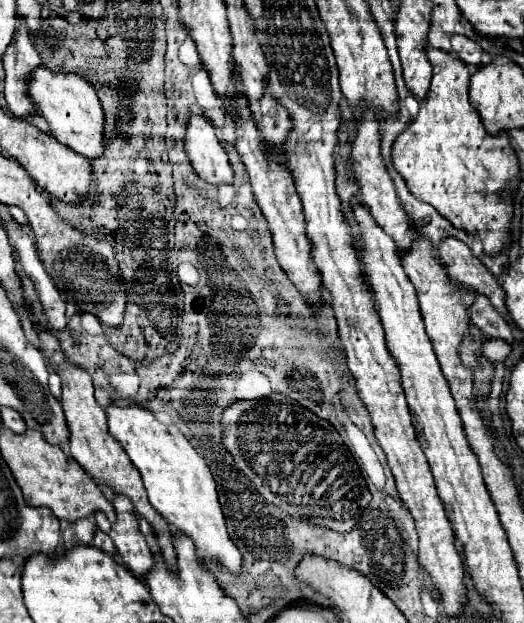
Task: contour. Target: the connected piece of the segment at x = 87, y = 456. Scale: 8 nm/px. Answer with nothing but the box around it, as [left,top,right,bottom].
[35,324,177,568]

